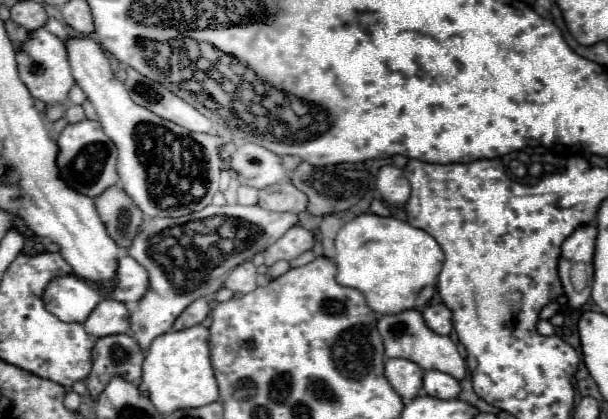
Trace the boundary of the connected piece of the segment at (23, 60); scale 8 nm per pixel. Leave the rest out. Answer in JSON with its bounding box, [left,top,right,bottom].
[17,28,75,104]

